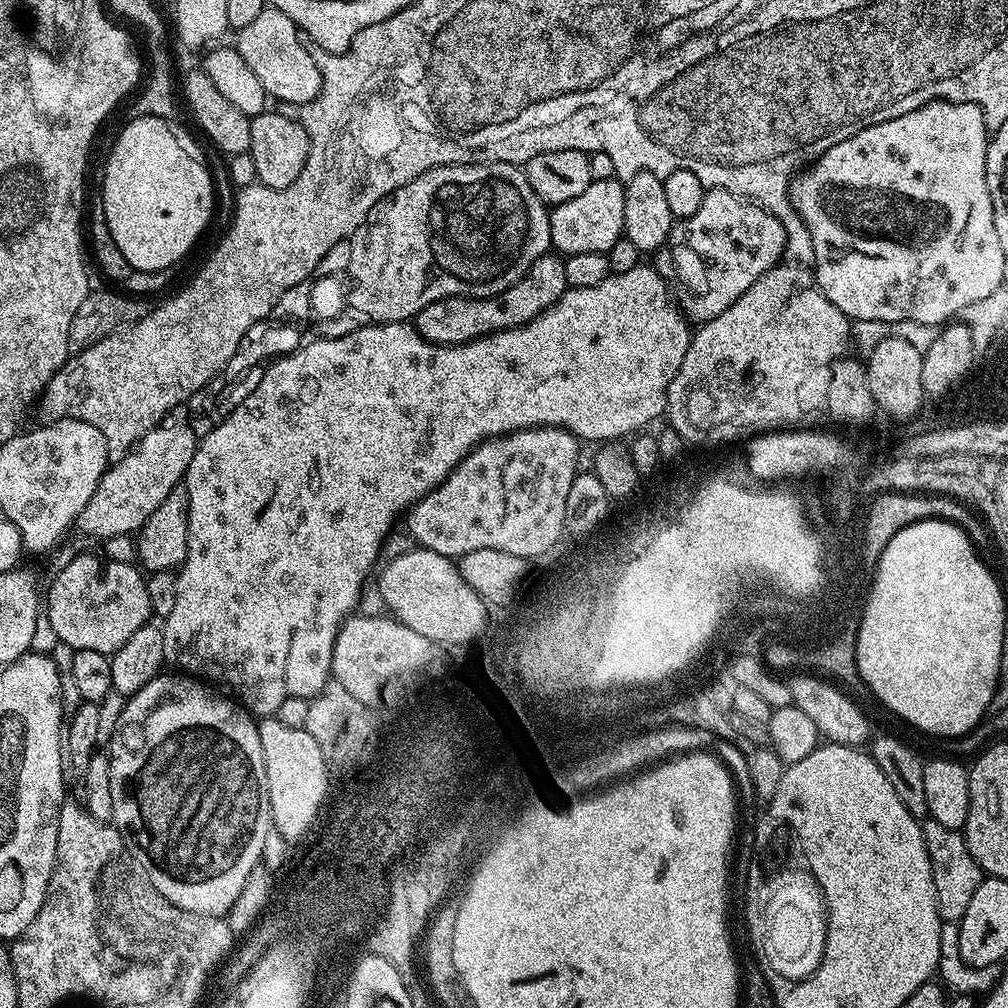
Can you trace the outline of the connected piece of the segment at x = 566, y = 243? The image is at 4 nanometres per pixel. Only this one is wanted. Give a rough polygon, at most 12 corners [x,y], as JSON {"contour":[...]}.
{"contour":[[593,180],[551,209],[551,247],[608,253],[624,236],[624,184]]}

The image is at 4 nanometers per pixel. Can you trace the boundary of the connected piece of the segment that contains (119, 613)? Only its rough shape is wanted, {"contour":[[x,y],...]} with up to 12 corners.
{"contour":[[76,556],[48,596],[68,650],[111,654],[149,623],[139,567]]}

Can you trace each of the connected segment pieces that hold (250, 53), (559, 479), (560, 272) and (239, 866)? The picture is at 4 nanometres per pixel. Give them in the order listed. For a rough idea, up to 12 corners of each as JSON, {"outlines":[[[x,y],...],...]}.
{"outlines":[[[265,6],[234,41],[273,101],[320,93],[300,29]],[[484,441],[408,509],[419,547],[525,558],[565,535],[581,441]],[[544,255],[500,296],[451,296],[414,326],[435,344],[465,344],[529,324],[568,291]],[[187,674],[127,697],[111,823],[226,916],[273,827],[257,721]]]}

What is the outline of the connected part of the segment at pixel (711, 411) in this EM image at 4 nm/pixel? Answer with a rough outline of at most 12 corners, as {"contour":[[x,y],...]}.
{"contour":[[780,264],[701,325],[668,387],[689,445],[828,406],[851,321]]}

